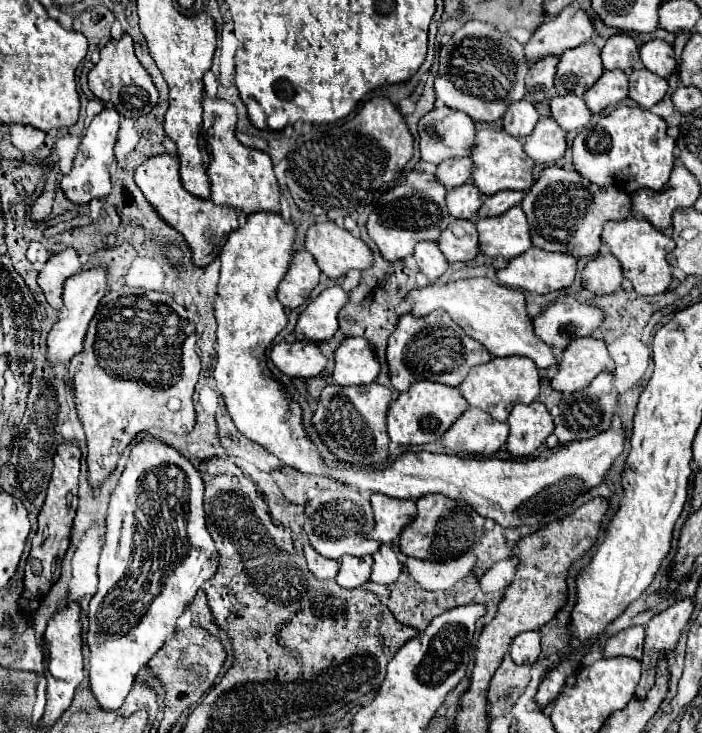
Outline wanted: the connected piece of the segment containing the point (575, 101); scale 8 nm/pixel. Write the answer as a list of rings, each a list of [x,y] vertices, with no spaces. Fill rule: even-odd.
[[[572,94],[550,98],[550,110],[552,110],[552,118],[566,132],[582,130],[592,118],[592,112],[586,106],[584,98],[578,98]]]

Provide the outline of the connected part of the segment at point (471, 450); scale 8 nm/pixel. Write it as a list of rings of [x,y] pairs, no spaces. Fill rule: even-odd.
[[[468,408],[454,426],[444,434],[444,448],[454,454],[474,454],[492,456],[496,454],[508,438],[508,424],[494,420],[490,414]]]

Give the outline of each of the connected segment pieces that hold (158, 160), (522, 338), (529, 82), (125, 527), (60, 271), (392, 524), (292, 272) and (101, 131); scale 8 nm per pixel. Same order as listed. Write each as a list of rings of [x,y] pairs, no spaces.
[[[160,154],[160,156],[148,158],[142,166],[136,168],[134,182],[142,190],[144,198],[160,214],[160,218],[184,236],[184,240],[192,252],[192,264],[198,268],[204,268],[212,260],[216,260],[218,250],[224,244],[226,236],[230,232],[238,230],[236,210],[230,206],[216,206],[212,200],[202,200],[202,198],[196,198],[190,192],[186,192],[180,182],[178,168],[180,168],[180,164],[174,154]]]
[[[468,278],[412,290],[410,298],[416,302],[412,310],[414,316],[426,316],[442,308],[466,330],[466,334],[482,342],[482,346],[486,346],[486,350],[494,356],[526,356],[532,358],[540,370],[548,370],[558,364],[552,348],[534,334],[532,318],[526,312],[526,300],[520,290],[500,286],[488,278]]]
[[[546,56],[538,62],[534,62],[526,74],[526,90],[538,100],[542,102],[544,98],[548,98],[548,94],[552,94],[554,90],[554,74],[556,74],[556,64],[558,58],[556,56]]]
[[[144,438],[142,442],[138,442],[132,450],[130,450],[130,458],[126,462],[126,468],[124,468],[124,474],[112,494],[112,500],[110,500],[110,506],[108,506],[108,518],[106,518],[106,524],[108,524],[108,530],[106,530],[106,544],[102,548],[102,554],[100,554],[100,566],[98,566],[98,592],[94,594],[94,598],[90,600],[90,606],[88,606],[88,632],[86,632],[86,644],[90,648],[90,692],[92,696],[96,698],[98,706],[102,710],[118,710],[128,692],[132,690],[132,684],[136,680],[136,674],[140,672],[142,666],[146,666],[150,662],[150,658],[164,646],[164,642],[174,634],[176,630],[176,620],[184,614],[184,610],[192,604],[198,588],[216,574],[216,568],[218,568],[218,552],[216,552],[216,546],[206,530],[206,514],[204,514],[204,506],[202,506],[202,500],[204,500],[204,482],[202,482],[202,476],[200,472],[190,464],[188,458],[184,458],[180,452],[176,452],[174,448],[154,440],[154,438]]]
[[[72,248],[52,254],[50,260],[44,264],[44,270],[38,274],[38,286],[42,288],[52,308],[56,310],[62,308],[62,286],[70,276],[78,274],[80,268],[82,264],[78,260],[78,254]]]
[[[372,494],[372,508],[376,526],[368,538],[390,544],[396,540],[404,526],[408,526],[416,518],[416,502],[414,500],[398,500],[386,494]]]
[[[300,250],[294,254],[284,280],[278,286],[278,300],[286,308],[294,310],[308,300],[310,292],[318,286],[318,282],[320,282],[320,268],[316,260],[306,250]]]
[[[106,104],[104,110],[94,116],[90,126],[86,128],[86,134],[82,138],[82,144],[78,148],[78,154],[74,158],[72,170],[60,180],[60,188],[64,196],[74,202],[74,204],[88,204],[94,198],[104,198],[110,194],[110,172],[108,166],[114,162],[114,144],[116,144],[116,134],[118,134],[118,112],[114,106]]]

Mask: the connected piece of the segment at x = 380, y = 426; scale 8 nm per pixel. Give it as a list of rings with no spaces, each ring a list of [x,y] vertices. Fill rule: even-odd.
[[[378,382],[366,386],[328,384],[318,398],[318,408],[312,416],[312,422],[328,450],[334,452],[340,460],[354,462],[358,466],[376,466],[388,458],[390,438],[386,432],[386,412],[390,402],[392,392]]]

